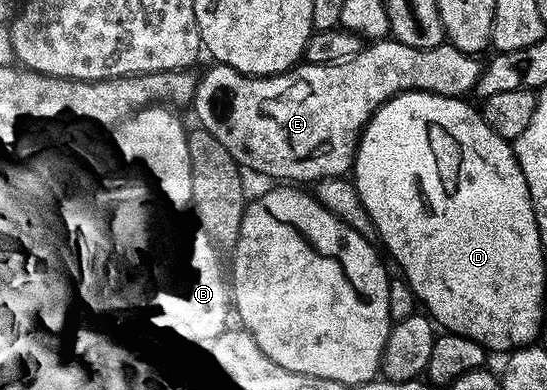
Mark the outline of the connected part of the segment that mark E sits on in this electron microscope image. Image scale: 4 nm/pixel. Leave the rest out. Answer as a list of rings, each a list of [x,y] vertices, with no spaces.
[[[373,40],[366,45],[355,60],[347,60],[347,64],[298,64],[289,71],[288,74],[276,74],[266,78],[255,78],[251,74],[241,74],[235,68],[222,66],[220,64],[210,65],[210,70],[200,77],[197,86],[197,97],[195,107],[197,106],[197,118],[204,129],[209,130],[233,154],[233,159],[237,161],[246,171],[258,170],[261,174],[266,174],[269,178],[281,178],[277,180],[292,180],[297,184],[316,183],[323,178],[340,178],[348,175],[353,169],[353,161],[357,155],[357,145],[361,139],[361,132],[371,120],[371,116],[380,108],[384,102],[391,100],[396,94],[402,94],[408,90],[426,90],[432,94],[442,94],[459,98],[468,95],[475,88],[483,69],[483,62],[480,57],[463,52],[459,48],[442,44],[435,48],[411,48],[411,44],[403,44],[396,40]]]

